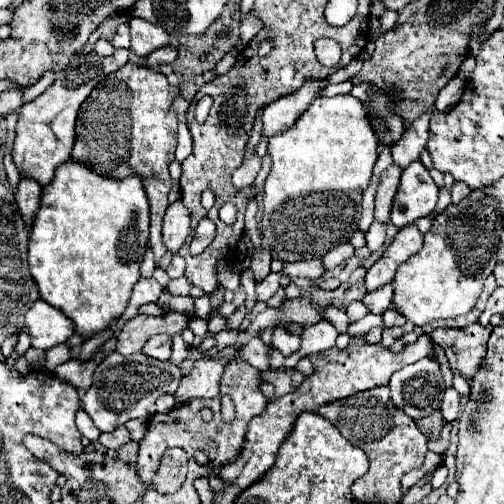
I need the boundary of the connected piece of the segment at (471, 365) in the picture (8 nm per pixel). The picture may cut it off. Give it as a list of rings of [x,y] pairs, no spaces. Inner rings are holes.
[[[479,322],[469,324],[465,328],[435,328],[433,342],[445,350],[453,372],[463,374],[469,380],[485,358],[487,338],[491,330],[491,324],[483,326]]]

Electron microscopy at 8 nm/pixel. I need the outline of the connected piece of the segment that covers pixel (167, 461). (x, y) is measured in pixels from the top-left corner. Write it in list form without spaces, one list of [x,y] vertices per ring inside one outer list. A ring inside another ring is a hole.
[[[169,448],[153,478],[153,490],[173,494],[187,476],[187,454],[181,448]]]

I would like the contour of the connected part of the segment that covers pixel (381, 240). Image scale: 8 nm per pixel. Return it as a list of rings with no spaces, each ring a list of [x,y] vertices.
[[[375,220],[375,222],[371,224],[371,228],[369,228],[369,232],[365,234],[369,250],[371,250],[371,252],[379,250],[379,248],[385,244],[385,236],[387,236],[387,224]]]

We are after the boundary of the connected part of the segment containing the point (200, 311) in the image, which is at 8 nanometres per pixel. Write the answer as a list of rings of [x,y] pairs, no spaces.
[[[205,294],[205,296],[195,298],[195,314],[197,314],[199,318],[207,318],[209,312],[211,312],[211,296]]]

